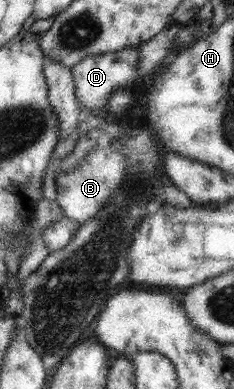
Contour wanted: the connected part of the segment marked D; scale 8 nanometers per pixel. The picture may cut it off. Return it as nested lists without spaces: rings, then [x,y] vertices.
[[[126,47],[114,52],[96,54],[83,58],[72,68],[75,97],[83,115],[105,114],[105,106],[109,103],[112,93],[118,89],[133,88],[141,80],[137,71],[139,50],[136,47]]]

